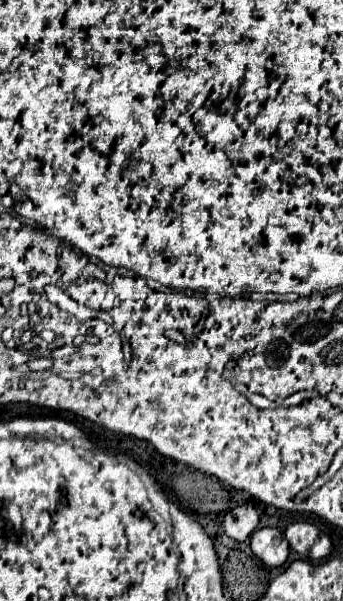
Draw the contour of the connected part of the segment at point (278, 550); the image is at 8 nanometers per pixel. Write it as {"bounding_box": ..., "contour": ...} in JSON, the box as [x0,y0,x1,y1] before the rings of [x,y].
{"bounding_box":[251,528,289,568],"contour":[[[261,528],[251,536],[253,554],[269,568],[283,566],[289,556],[289,544],[277,528]]]}

